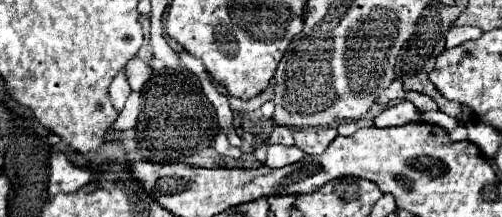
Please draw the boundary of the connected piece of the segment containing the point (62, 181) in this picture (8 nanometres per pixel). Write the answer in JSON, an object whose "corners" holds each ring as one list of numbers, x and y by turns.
{"corners":[[52,151,52,157,50,157,50,185,48,185,50,195,76,193,90,179,92,179,92,173,88,169,80,169,64,153]]}

